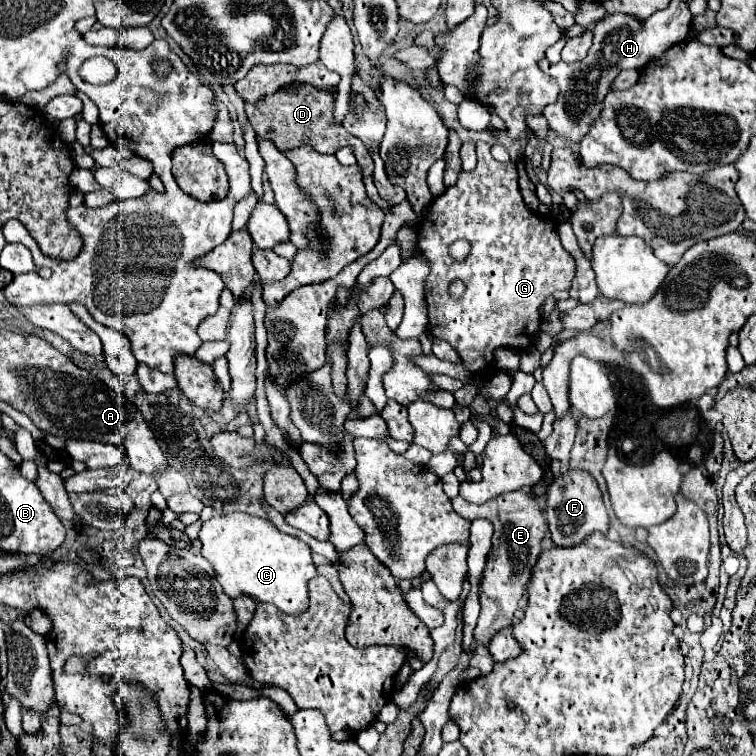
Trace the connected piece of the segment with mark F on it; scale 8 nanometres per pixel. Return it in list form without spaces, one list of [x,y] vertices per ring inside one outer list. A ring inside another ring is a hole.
[[[567,467],[565,471],[561,471],[547,491],[547,521],[549,521],[553,543],[561,547],[577,545],[593,531],[607,533],[609,519],[595,477],[591,477],[583,469]]]

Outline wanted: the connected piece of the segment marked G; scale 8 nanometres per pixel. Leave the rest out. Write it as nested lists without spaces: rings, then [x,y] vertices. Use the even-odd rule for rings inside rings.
[[[477,141],[477,157],[479,157],[479,163],[477,163],[477,167],[475,167],[475,171],[473,171],[473,173],[461,171],[457,183],[455,183],[453,187],[445,189],[443,195],[435,197],[433,203],[427,207],[427,211],[421,215],[421,219],[419,219],[419,223],[417,223],[417,253],[429,263],[429,269],[431,269],[431,271],[429,271],[429,277],[425,279],[425,299],[427,299],[427,311],[429,311],[429,327],[427,327],[427,333],[429,333],[433,339],[447,341],[447,343],[459,353],[459,357],[461,357],[465,369],[467,369],[471,375],[481,375],[481,373],[485,373],[489,367],[493,367],[493,363],[495,363],[493,351],[495,351],[497,347],[509,347],[509,349],[527,349],[527,347],[531,347],[533,341],[535,341],[537,329],[541,327],[541,311],[539,311],[539,309],[541,309],[543,301],[545,301],[551,293],[555,293],[555,291],[569,291],[569,289],[571,289],[571,281],[573,281],[575,271],[577,271],[575,257],[561,245],[559,235],[557,235],[557,227],[555,227],[555,225],[547,225],[541,217],[533,215],[533,211],[523,203],[521,193],[519,193],[519,183],[517,183],[517,179],[519,179],[519,177],[517,177],[517,165],[511,163],[511,161],[509,161],[509,163],[499,163],[499,161],[495,161],[495,159],[491,157],[491,145],[485,143],[485,141]],[[457,239],[465,239],[465,241],[471,243],[469,255],[467,255],[465,259],[461,259],[461,261],[453,259],[451,253],[449,253],[451,243],[455,243]],[[457,279],[463,281],[463,285],[467,287],[465,293],[463,293],[461,297],[453,297],[453,295],[449,293],[451,283],[457,281]]]

